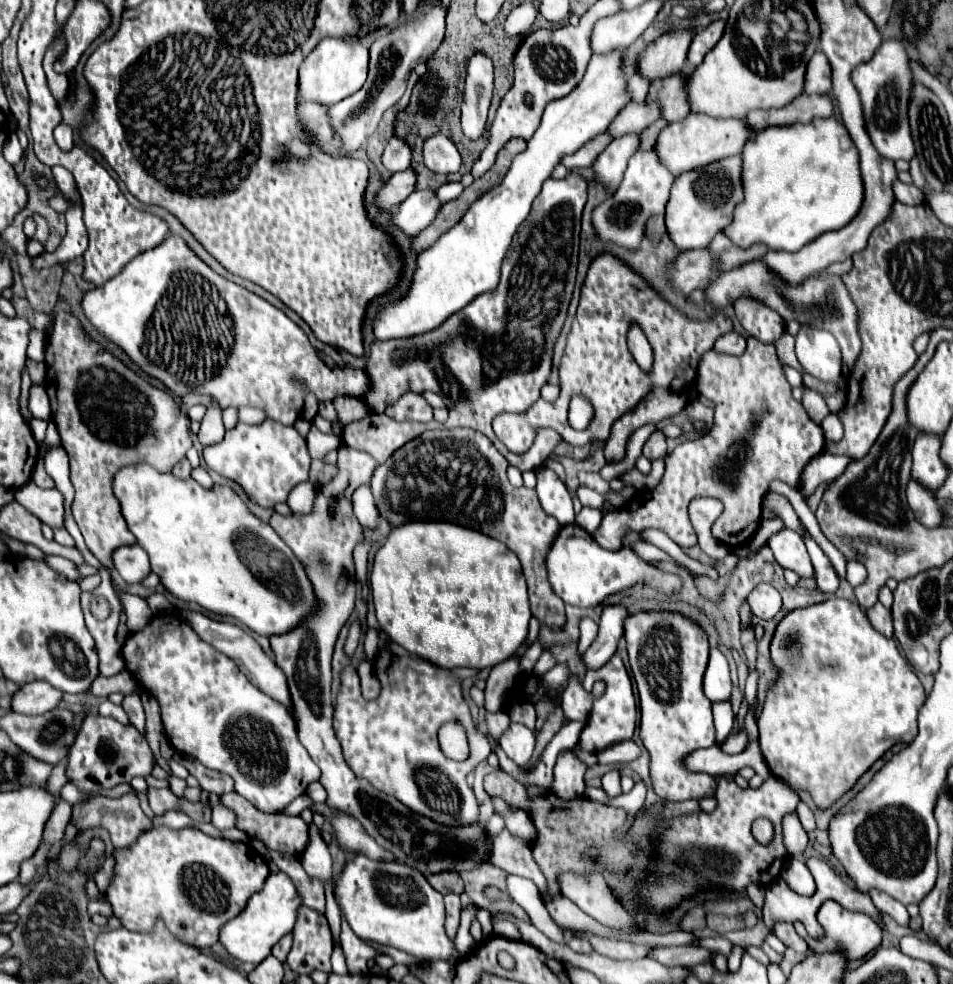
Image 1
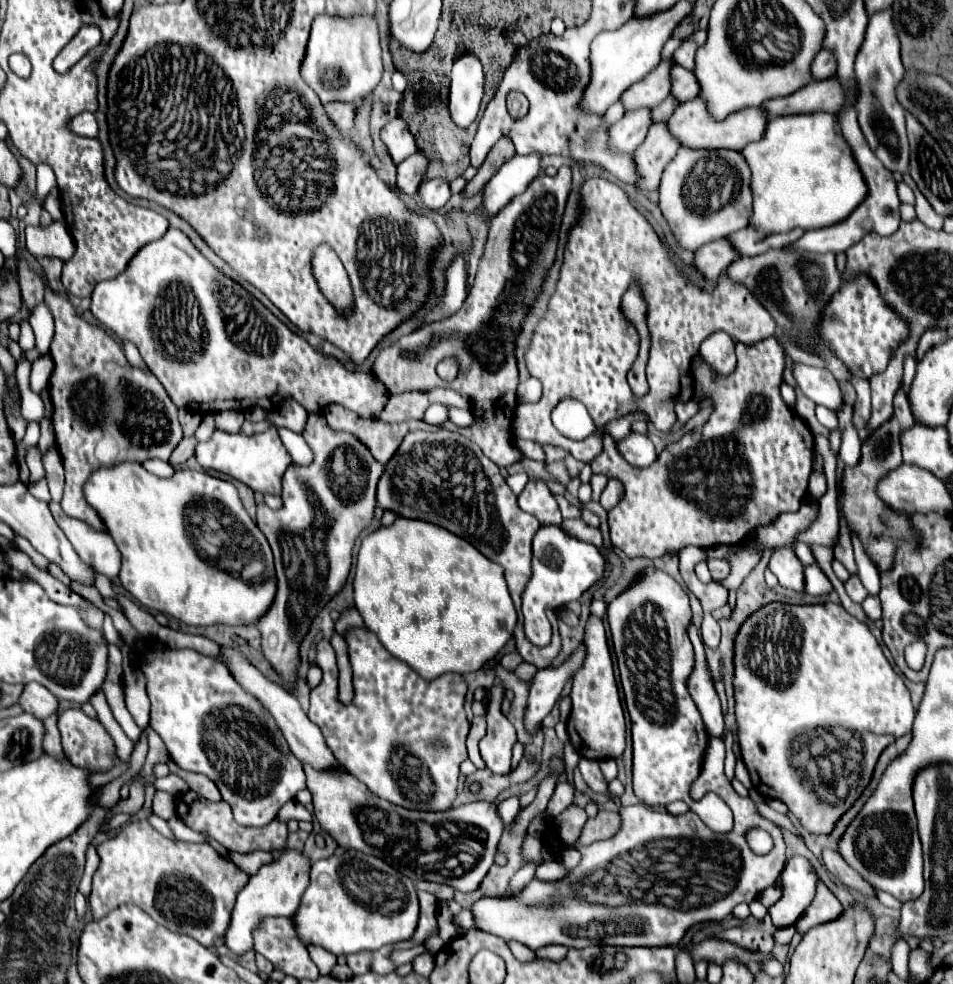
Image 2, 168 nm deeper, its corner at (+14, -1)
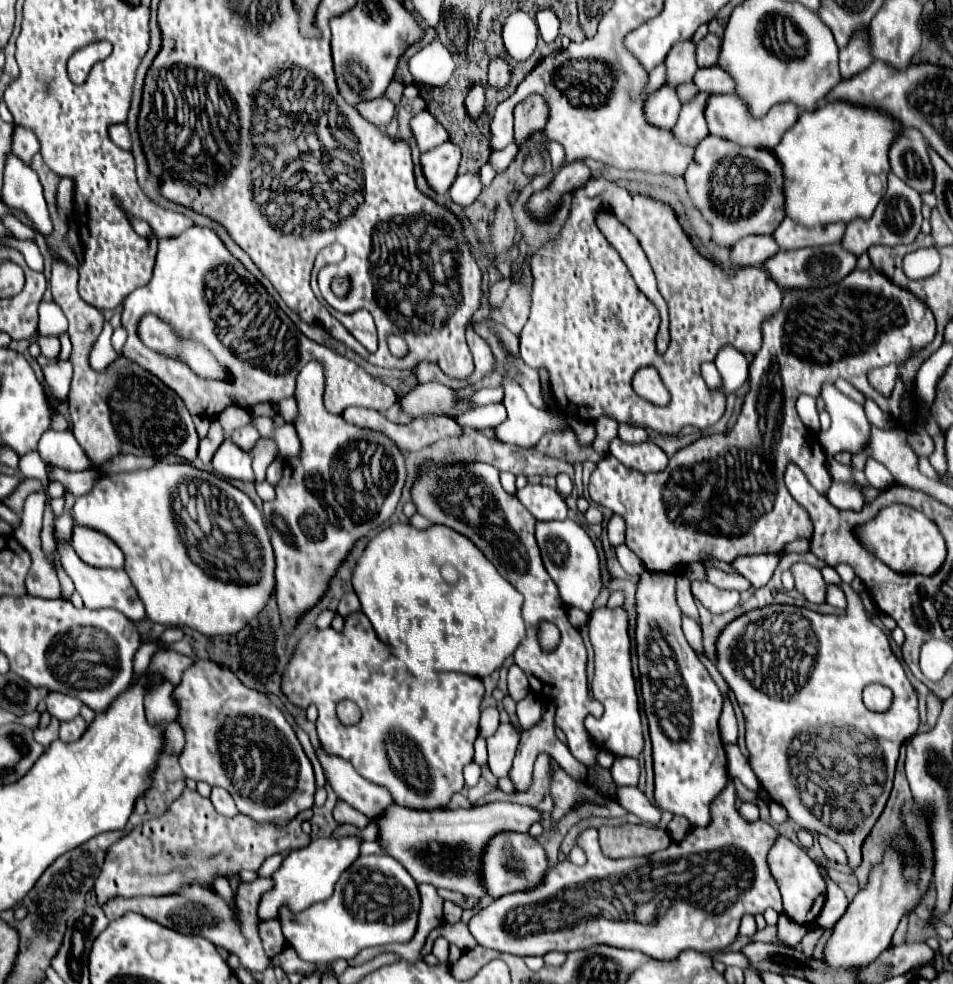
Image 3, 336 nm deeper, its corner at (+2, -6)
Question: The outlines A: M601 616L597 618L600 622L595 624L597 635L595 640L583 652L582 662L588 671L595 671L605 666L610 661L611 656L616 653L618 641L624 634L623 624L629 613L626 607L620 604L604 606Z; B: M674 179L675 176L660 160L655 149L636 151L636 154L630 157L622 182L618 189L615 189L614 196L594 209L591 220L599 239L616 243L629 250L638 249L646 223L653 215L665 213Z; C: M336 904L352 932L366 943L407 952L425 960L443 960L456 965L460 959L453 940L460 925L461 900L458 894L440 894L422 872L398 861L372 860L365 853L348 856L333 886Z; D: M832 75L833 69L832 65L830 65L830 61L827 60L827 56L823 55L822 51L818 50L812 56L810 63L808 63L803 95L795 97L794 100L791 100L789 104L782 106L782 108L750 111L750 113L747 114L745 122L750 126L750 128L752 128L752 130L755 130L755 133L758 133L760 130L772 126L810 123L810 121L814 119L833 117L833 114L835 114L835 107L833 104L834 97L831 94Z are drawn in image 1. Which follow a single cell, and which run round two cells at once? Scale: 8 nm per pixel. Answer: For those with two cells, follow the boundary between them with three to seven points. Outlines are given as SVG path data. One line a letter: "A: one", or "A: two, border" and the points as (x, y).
A: one
B: one
C: two, border (443, 895), (443, 928), (451, 939)
D: two, border (830, 93), (816, 93), (803, 95)

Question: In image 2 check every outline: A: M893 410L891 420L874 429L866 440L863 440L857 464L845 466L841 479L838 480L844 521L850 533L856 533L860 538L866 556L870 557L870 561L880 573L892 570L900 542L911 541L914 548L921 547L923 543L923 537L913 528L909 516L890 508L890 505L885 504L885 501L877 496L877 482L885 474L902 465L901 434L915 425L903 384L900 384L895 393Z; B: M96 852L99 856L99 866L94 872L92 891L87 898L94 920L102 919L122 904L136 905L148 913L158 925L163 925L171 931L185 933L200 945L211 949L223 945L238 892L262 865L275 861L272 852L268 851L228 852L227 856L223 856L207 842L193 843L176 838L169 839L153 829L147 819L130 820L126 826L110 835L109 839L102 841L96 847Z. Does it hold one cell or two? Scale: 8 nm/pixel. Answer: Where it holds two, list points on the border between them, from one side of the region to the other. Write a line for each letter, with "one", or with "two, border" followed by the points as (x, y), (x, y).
A: one
B: two, border (226, 857), (238, 866), (250, 876)

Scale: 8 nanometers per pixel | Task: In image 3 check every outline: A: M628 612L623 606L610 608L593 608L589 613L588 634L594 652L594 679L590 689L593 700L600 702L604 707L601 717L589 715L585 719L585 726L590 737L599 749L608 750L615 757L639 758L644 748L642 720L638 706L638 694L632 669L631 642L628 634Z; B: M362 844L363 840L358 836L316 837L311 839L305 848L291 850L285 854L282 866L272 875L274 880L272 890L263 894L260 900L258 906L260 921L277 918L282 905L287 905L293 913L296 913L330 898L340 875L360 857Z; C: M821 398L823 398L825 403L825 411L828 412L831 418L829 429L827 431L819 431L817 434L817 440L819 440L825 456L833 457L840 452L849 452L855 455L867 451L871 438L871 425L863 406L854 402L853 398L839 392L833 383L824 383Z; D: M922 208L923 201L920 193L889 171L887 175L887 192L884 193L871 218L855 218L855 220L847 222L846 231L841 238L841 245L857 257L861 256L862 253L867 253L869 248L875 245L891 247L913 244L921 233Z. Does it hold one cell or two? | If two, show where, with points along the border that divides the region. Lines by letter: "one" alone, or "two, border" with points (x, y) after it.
A: one
B: one
C: one
D: one

